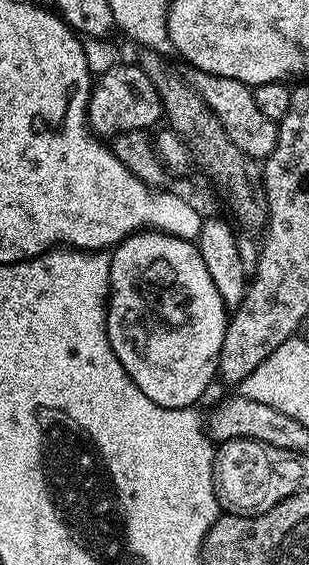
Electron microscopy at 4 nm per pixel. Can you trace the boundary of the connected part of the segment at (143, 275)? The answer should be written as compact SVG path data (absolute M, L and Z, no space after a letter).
M138 231L127 237L125 241L118 242L110 259L110 295L106 306L106 334L116 359L120 359L124 371L128 371L136 387L140 387L140 391L144 391L144 395L148 395L152 403L169 409L188 409L197 406L196 403L201 399L202 392L209 387L210 380L215 380L218 352L222 350L227 324L228 306L220 299L220 291L216 291L216 283L212 283L212 275L208 275L208 267L193 240L175 237L171 233L161 231Z

